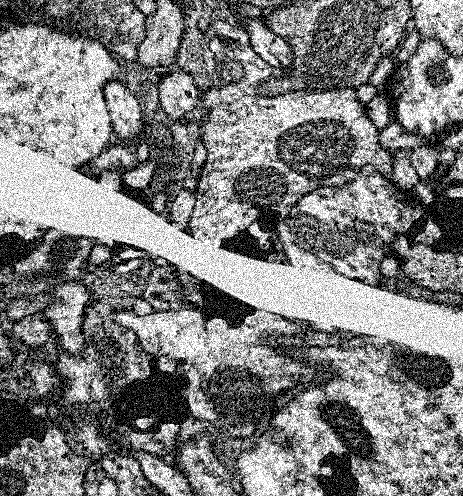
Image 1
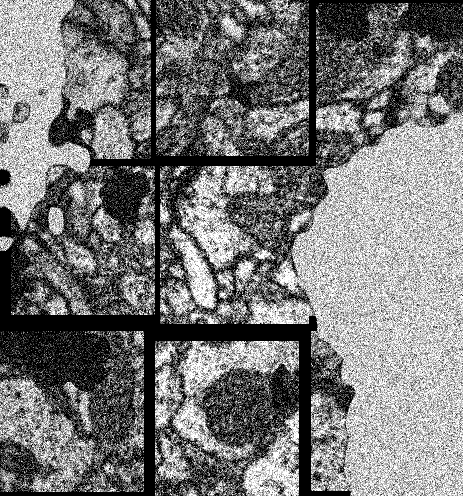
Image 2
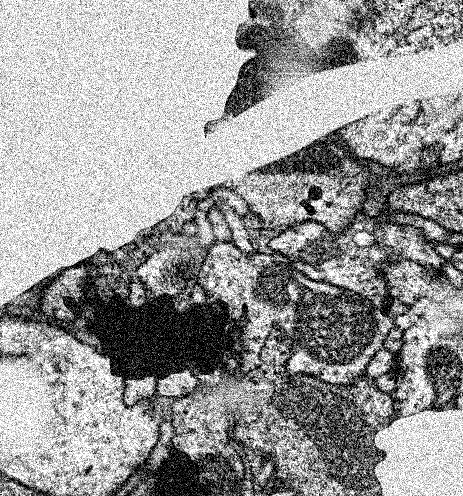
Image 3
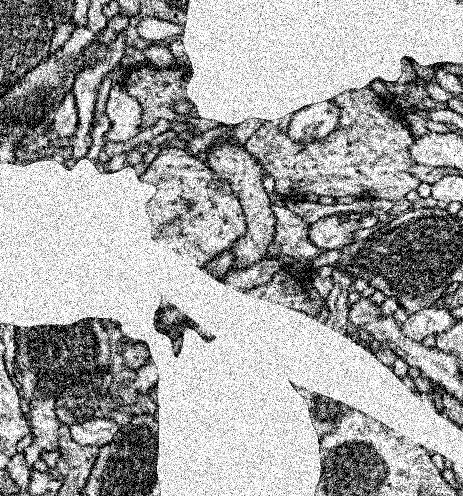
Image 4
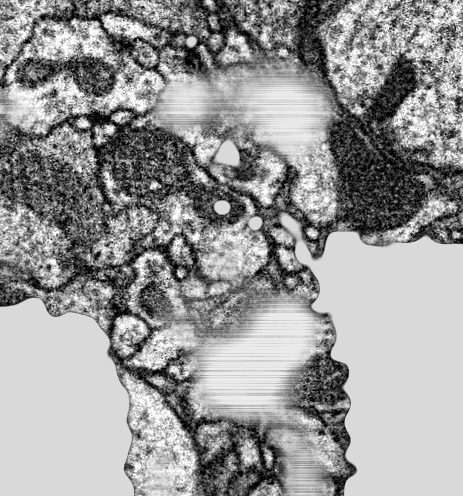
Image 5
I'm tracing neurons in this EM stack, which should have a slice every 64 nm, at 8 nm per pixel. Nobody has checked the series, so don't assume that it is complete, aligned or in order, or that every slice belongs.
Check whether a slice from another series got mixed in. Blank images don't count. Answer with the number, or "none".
4

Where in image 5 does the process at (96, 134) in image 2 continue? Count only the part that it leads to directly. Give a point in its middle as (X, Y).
(163, 343)

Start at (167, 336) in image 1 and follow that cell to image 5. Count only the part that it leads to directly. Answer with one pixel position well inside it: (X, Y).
(371, 209)

